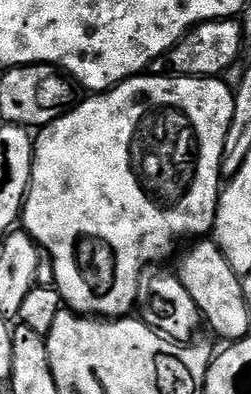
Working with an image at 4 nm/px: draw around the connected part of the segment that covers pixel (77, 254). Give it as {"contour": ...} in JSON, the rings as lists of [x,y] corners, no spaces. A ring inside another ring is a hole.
{"contour":[[[141,74],[132,76],[129,80],[123,80],[121,84],[111,88],[109,92],[89,95],[89,100],[81,99],[75,108],[65,116],[59,116],[54,122],[50,122],[46,127],[39,129],[38,135],[34,140],[34,151],[32,153],[32,182],[28,185],[28,197],[24,200],[24,214],[22,217],[22,228],[27,232],[36,244],[52,259],[52,276],[55,287],[60,289],[61,301],[71,311],[80,313],[81,316],[94,316],[97,318],[124,318],[129,315],[132,307],[137,307],[140,300],[140,273],[149,265],[156,266],[172,252],[172,243],[176,236],[192,236],[188,238],[204,238],[215,229],[216,226],[216,207],[220,201],[222,191],[222,177],[220,175],[220,163],[222,162],[222,146],[226,146],[226,130],[230,130],[230,118],[234,118],[234,92],[231,87],[224,85],[225,81],[220,78],[198,78],[197,76],[153,76],[151,74]]]}

